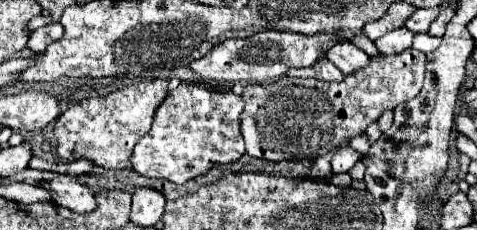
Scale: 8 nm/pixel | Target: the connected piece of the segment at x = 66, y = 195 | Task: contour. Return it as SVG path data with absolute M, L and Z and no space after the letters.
M57 174L55 180L45 182L41 186L51 192L55 204L59 204L63 208L69 208L77 214L93 212L93 208L97 208L93 190L79 184L77 178L71 176L71 174Z

